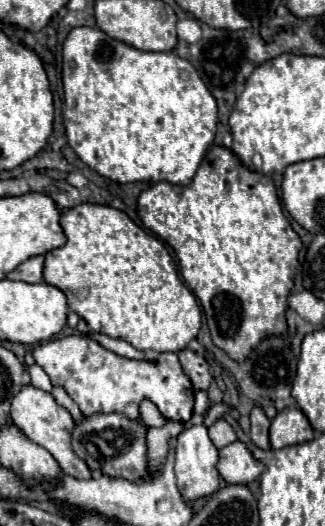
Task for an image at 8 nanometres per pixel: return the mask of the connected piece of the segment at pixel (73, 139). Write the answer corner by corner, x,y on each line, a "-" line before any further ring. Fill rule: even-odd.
72,28
62,50
64,128
70,148
100,176
118,184
170,182
188,186
214,142
218,108
194,66
174,52
142,52
106,36
100,28

